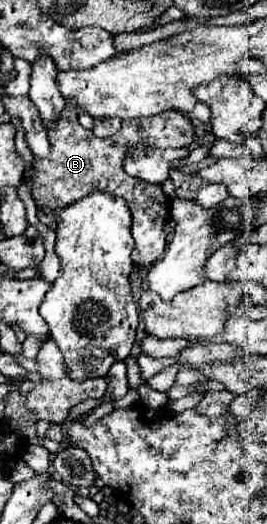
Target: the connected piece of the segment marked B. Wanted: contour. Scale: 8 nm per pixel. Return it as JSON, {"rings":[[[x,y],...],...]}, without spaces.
{"rings":[[[71,105],[61,111],[61,117],[53,127],[47,129],[49,137],[49,155],[45,159],[33,159],[27,177],[23,183],[29,187],[31,197],[39,211],[57,211],[63,209],[93,191],[103,191],[115,197],[123,197],[131,209],[133,225],[131,233],[135,239],[135,249],[131,253],[133,263],[151,267],[163,251],[165,251],[165,233],[163,227],[170,216],[170,201],[163,192],[161,185],[141,183],[127,175],[123,167],[123,159],[127,149],[137,143],[147,143],[147,147],[187,147],[195,139],[195,127],[191,119],[180,111],[165,111],[161,115],[149,119],[127,119],[121,123],[121,129],[113,137],[95,137],[93,131],[83,129],[77,121],[77,113]]]}

